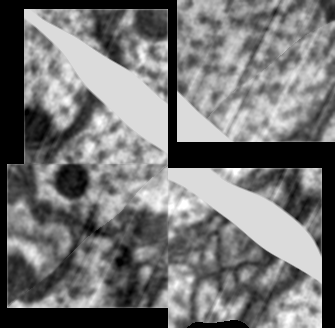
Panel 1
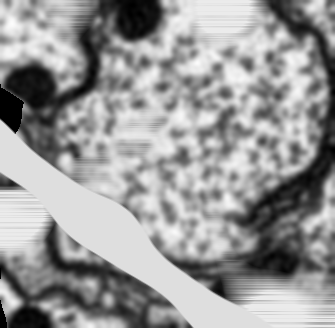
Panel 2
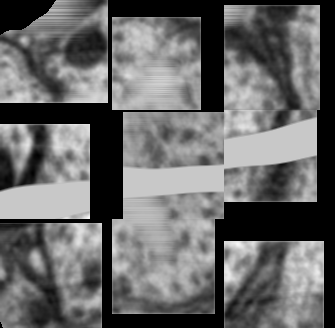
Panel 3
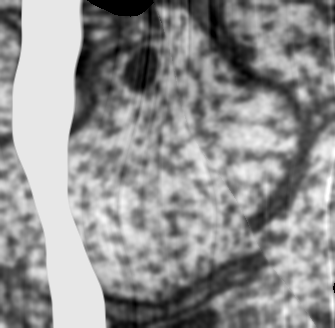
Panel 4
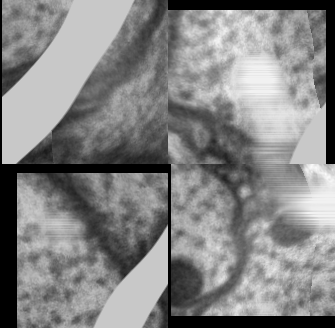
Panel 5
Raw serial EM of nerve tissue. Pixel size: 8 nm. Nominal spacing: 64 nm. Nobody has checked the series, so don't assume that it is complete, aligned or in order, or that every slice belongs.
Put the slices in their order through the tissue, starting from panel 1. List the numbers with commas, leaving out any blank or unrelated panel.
1, 3, 5, 4, 2

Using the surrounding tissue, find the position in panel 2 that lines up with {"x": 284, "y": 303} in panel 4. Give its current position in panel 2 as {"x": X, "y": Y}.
{"x": 322, "y": 227}

